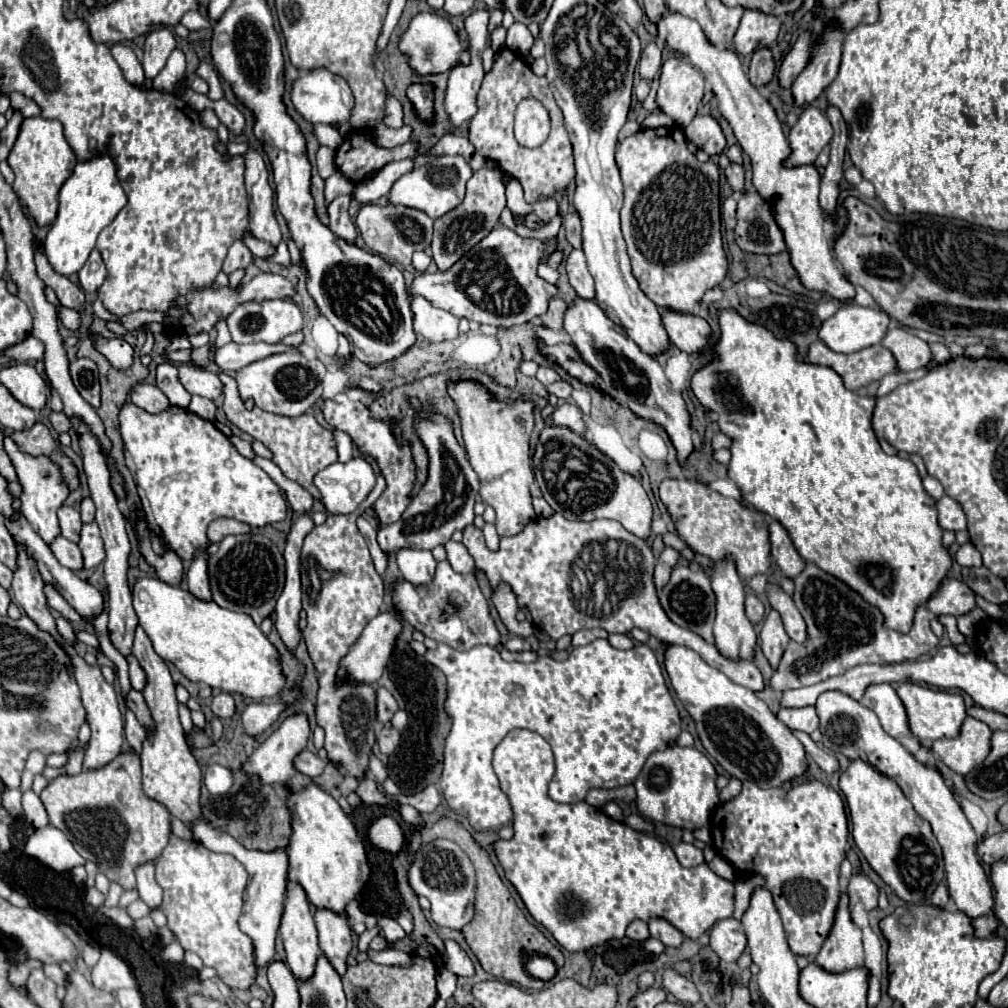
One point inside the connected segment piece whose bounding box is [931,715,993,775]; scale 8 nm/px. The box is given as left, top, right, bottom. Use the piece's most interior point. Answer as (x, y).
(971, 748)

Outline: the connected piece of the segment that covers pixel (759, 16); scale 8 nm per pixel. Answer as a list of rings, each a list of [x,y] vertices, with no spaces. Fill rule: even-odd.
[[[747,9],[743,13],[741,25],[735,33],[735,49],[741,55],[751,55],[759,47],[769,47],[779,35],[781,19],[775,15],[767,15],[763,11]]]

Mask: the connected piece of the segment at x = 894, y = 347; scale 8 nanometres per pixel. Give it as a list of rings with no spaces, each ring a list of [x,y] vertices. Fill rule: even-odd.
[[[891,329],[881,341],[881,345],[891,349],[891,353],[897,359],[899,371],[913,371],[919,367],[927,367],[927,363],[933,359],[929,343],[903,329]]]

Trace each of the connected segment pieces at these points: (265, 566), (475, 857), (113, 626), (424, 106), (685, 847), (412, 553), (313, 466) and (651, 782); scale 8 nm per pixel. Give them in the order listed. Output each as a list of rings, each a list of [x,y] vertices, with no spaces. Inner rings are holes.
[[[257,531],[225,537],[219,543],[219,551],[209,557],[209,581],[213,601],[225,609],[251,615],[257,625],[261,625],[261,621],[273,613],[279,591],[283,591],[283,579],[283,553],[275,547],[271,539]]]
[[[443,819],[443,821],[439,821],[437,825],[433,825],[433,827],[429,829],[429,835],[427,835],[427,837],[429,837],[429,839],[445,837],[445,839],[455,841],[455,843],[467,853],[467,857],[471,859],[471,863],[473,863],[473,867],[475,867],[475,877],[477,877],[477,885],[475,885],[475,917],[471,919],[471,923],[467,923],[467,925],[461,929],[461,935],[465,937],[467,945],[471,947],[471,951],[473,951],[475,957],[479,959],[481,967],[483,967],[489,975],[493,975],[493,977],[497,977],[497,979],[513,981],[513,983],[517,983],[517,985],[521,985],[521,987],[527,987],[527,989],[537,989],[537,991],[543,989],[543,985],[545,985],[543,981],[533,979],[531,975],[527,975],[527,971],[525,971],[525,967],[523,967],[523,955],[525,955],[525,953],[541,953],[541,955],[551,957],[557,967],[563,967],[563,953],[561,953],[557,947],[553,947],[553,943],[551,943],[535,925],[531,925],[531,923],[527,921],[525,913],[517,907],[515,899],[511,897],[507,885],[501,881],[501,877],[499,877],[499,873],[497,873],[497,869],[495,869],[489,853],[471,837],[471,833],[469,833],[467,829],[463,829],[461,825],[457,825],[457,823],[451,821],[451,819]],[[537,937],[545,937],[545,947],[539,947],[539,945],[537,945]]]
[[[79,439],[81,443],[81,451],[83,451],[83,463],[85,463],[85,473],[89,479],[89,491],[91,491],[91,499],[97,507],[97,525],[101,529],[101,537],[105,543],[105,583],[107,583],[107,599],[109,599],[109,631],[111,631],[111,641],[115,645],[115,649],[123,655],[127,655],[127,651],[131,651],[131,639],[135,635],[135,627],[137,627],[137,615],[135,609],[131,605],[131,589],[127,583],[127,569],[129,569],[129,553],[131,553],[131,543],[127,537],[127,521],[123,517],[123,513],[117,507],[117,499],[115,495],[111,495],[111,485],[107,483],[107,465],[103,463],[103,455],[99,455],[99,443],[95,443],[95,439]]]
[[[411,85],[407,95],[423,119],[433,117],[433,89],[429,85]]]
[[[677,843],[677,845],[673,845],[673,851],[675,851],[675,855],[677,855],[677,861],[679,861],[683,867],[695,867],[695,865],[705,863],[701,849],[697,849],[697,847],[691,845],[691,843]]]
[[[399,549],[399,551],[395,551],[395,557],[397,557],[397,565],[399,565],[403,579],[407,579],[415,585],[431,583],[433,575],[435,575],[435,565],[437,565],[431,551]]]
[[[219,373],[219,379],[223,383],[223,411],[227,415],[227,419],[239,427],[241,431],[245,431],[247,435],[251,435],[255,441],[261,441],[271,453],[273,453],[273,463],[283,471],[283,475],[295,483],[299,483],[301,487],[305,487],[317,501],[321,501],[321,493],[319,489],[313,485],[313,477],[317,475],[317,471],[321,471],[323,467],[331,465],[337,461],[337,447],[335,447],[335,437],[333,431],[319,425],[317,419],[311,413],[299,415],[299,417],[283,417],[283,415],[275,415],[275,413],[267,413],[267,411],[259,411],[257,407],[247,409],[243,405],[243,401],[239,399],[237,387],[235,387],[235,379]]]
[[[667,747],[665,751],[657,751],[651,753],[649,759],[645,761],[639,777],[635,779],[635,789],[637,789],[637,807],[639,811],[657,821],[657,823],[665,823],[671,827],[679,827],[679,829],[697,829],[697,827],[705,827],[709,825],[709,819],[715,811],[715,807],[719,805],[719,793],[717,793],[717,773],[713,763],[695,747]]]

